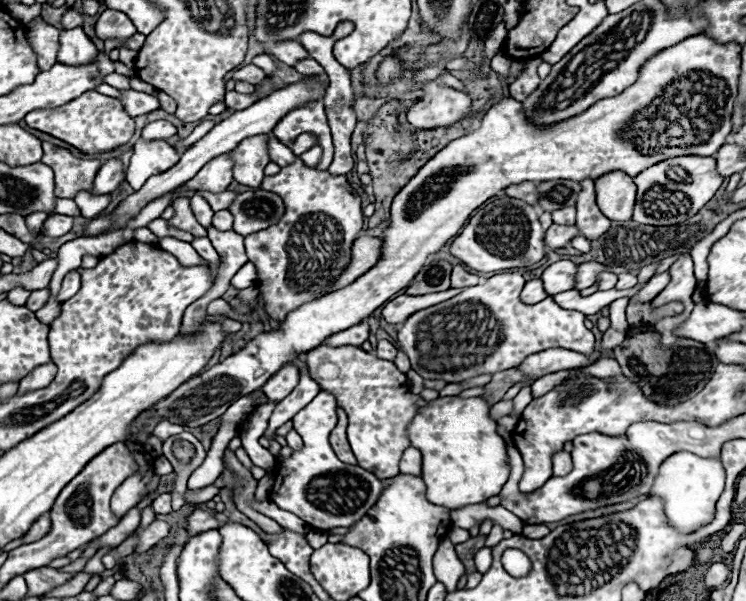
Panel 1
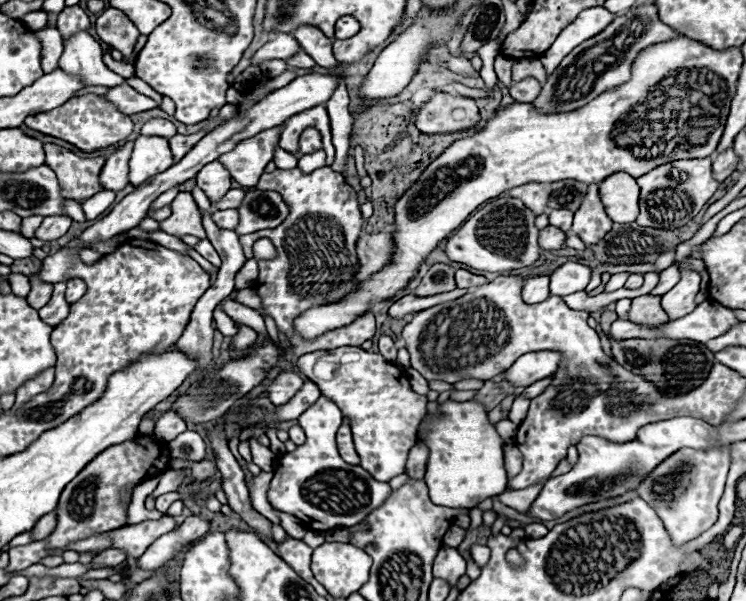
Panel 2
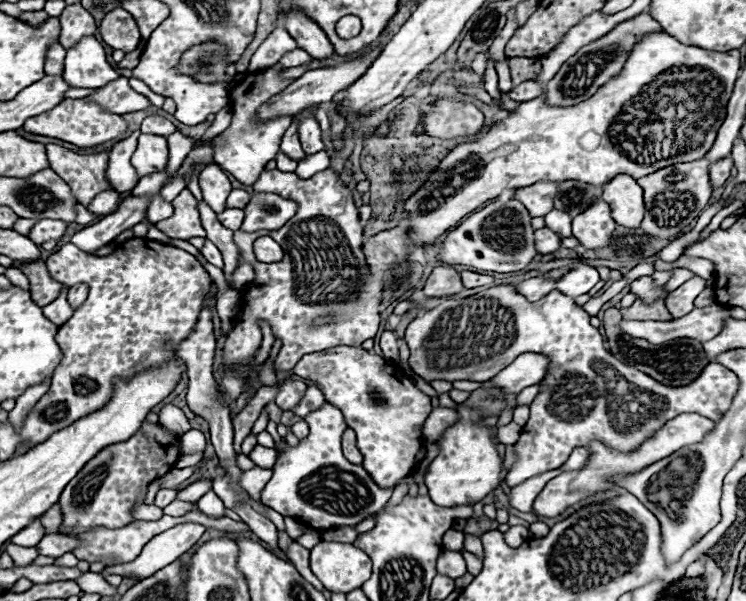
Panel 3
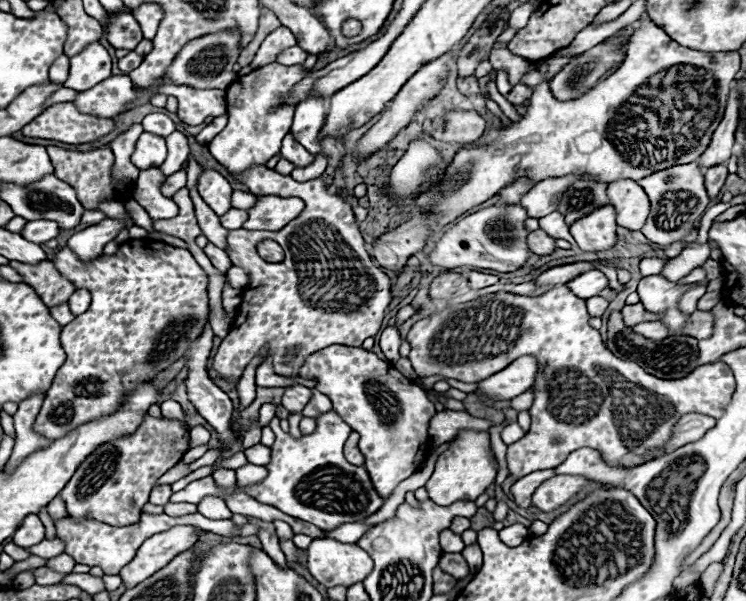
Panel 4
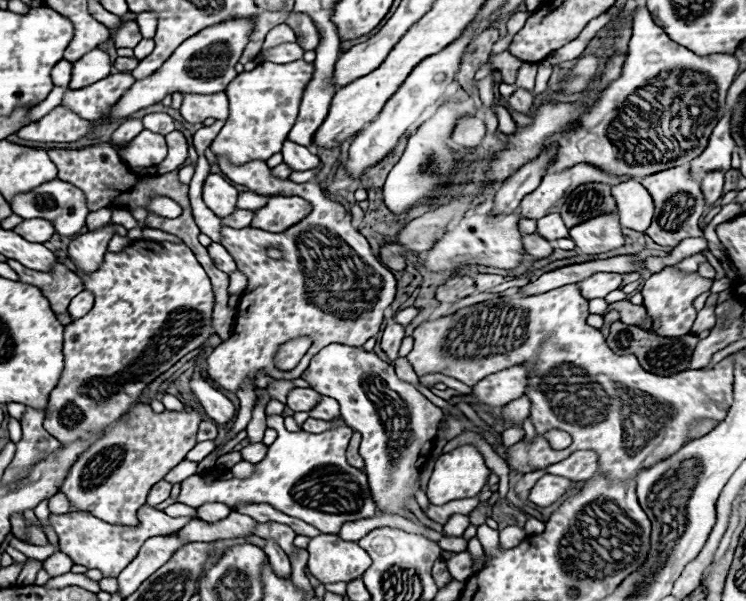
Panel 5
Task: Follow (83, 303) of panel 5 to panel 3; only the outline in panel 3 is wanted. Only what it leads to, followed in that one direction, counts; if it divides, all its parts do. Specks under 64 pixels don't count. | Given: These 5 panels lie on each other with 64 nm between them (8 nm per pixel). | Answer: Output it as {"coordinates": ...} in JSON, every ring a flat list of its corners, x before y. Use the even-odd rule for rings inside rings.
{"coordinates":[[74,284,68,290,68,302,70,302,72,308,78,308,86,300,86,296,88,296,88,286,86,284]]}

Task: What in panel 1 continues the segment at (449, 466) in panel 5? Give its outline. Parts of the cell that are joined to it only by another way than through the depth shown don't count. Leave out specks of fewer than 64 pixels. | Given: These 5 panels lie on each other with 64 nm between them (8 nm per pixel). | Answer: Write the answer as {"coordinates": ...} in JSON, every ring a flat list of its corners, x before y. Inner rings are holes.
{"coordinates":[[446,396,430,400,426,406,418,408,418,414,410,420,406,428,410,446,418,448,422,454,422,480,426,484,426,498,444,508,458,508,468,504,486,502,492,496,498,496,502,486,510,476,508,458,504,462,504,440,498,436,498,424,488,414,490,406,484,398,460,398,460,396]]}

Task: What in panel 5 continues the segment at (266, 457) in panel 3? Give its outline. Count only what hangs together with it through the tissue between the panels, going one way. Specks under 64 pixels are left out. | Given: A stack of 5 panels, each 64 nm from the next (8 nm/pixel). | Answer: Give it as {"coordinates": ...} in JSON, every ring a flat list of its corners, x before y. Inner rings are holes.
{"coordinates":[[262,442,258,444,248,444,244,450,242,450,242,456,246,462,252,462,252,464,258,464,266,458,266,452,268,452,268,446,264,446]]}

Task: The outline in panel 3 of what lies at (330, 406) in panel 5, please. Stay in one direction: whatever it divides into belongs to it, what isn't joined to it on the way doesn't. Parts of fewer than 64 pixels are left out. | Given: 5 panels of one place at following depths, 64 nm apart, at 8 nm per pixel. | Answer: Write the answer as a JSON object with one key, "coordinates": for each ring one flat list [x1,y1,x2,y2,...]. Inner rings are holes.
{"coordinates":[[308,386,308,388,306,388,306,392,304,392,304,396,300,398,298,406,290,408,290,412,292,412,294,416,300,416,300,418,304,418,304,416,306,416,310,410,316,410,316,408,320,408,324,402,326,402,326,400,324,400,322,392,320,392,316,386]]}

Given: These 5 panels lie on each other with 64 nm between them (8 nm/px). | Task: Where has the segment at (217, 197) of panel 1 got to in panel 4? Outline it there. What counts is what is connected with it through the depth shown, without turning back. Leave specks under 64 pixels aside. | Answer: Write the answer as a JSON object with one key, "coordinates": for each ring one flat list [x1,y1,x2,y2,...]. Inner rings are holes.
{"coordinates":[[234,190,232,194,232,206,240,208,240,210,248,210,250,206,254,206,256,196,250,192,242,192,242,190]]}

